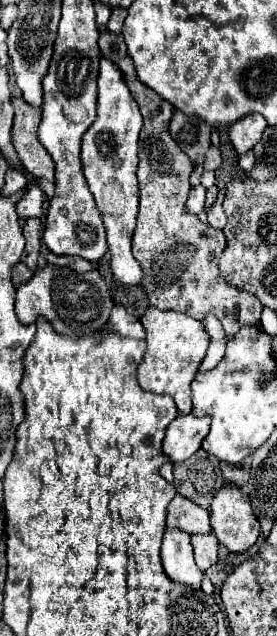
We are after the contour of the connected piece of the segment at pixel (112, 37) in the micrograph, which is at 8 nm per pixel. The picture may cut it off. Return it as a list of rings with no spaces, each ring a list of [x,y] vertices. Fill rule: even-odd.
[[[101,30],[99,48],[101,56],[111,58],[121,68],[125,82],[143,114],[137,168],[141,204],[133,234],[133,256],[145,270],[145,282],[141,288],[147,292],[149,304],[161,310],[185,312],[197,320],[203,320],[203,314],[213,310],[227,336],[233,336],[245,324],[259,324],[261,302],[257,302],[253,294],[229,284],[219,270],[219,258],[225,250],[223,232],[201,222],[185,208],[185,200],[191,190],[189,158],[185,158],[183,150],[169,134],[169,120],[175,108],[169,102],[163,102],[155,90],[149,90],[149,86],[137,78],[135,64],[127,54],[121,34]]]

